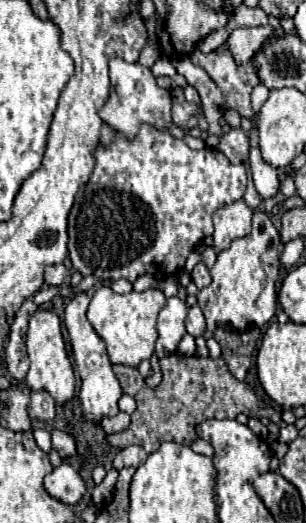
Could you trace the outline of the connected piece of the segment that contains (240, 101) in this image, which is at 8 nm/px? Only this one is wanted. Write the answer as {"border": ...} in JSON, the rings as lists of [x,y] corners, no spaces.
{"border":[[[222,45],[208,55],[196,49],[196,53],[192,53],[190,59],[192,63],[200,65],[222,89],[226,107],[236,109],[240,115],[248,119],[254,117],[254,111],[250,107],[250,91],[258,85],[258,77],[252,63],[236,65],[228,45]]]}

